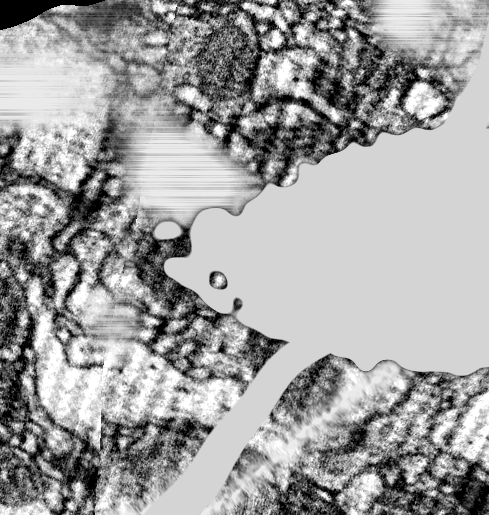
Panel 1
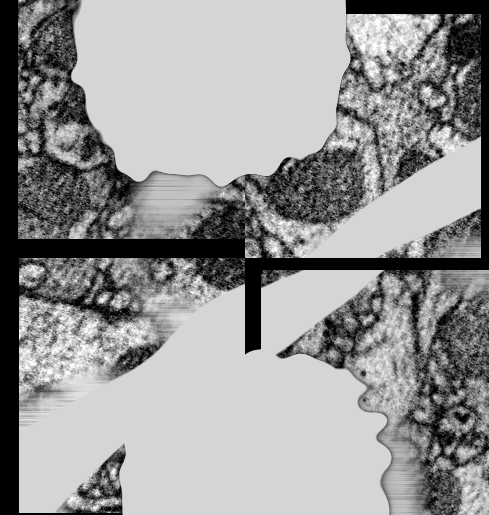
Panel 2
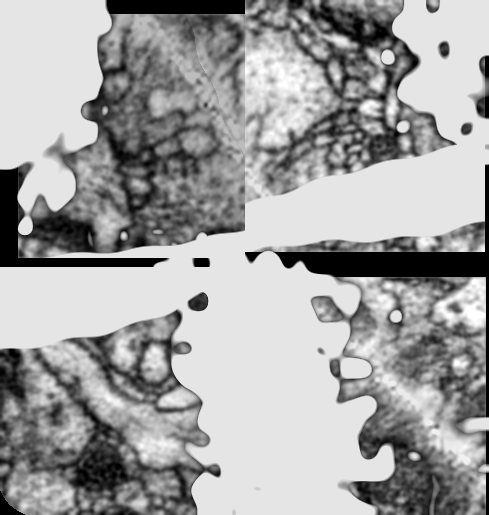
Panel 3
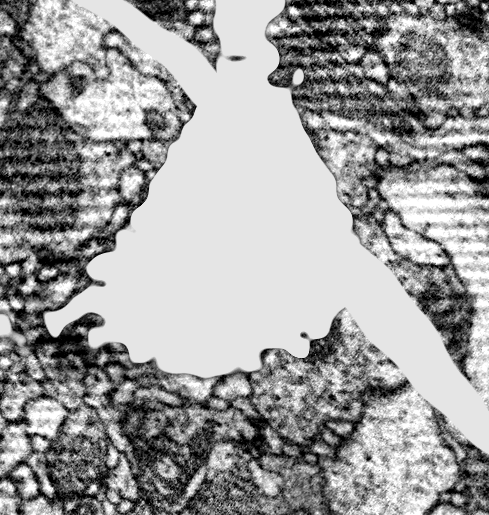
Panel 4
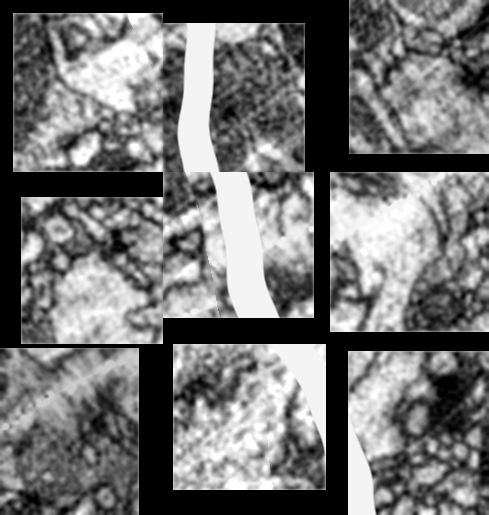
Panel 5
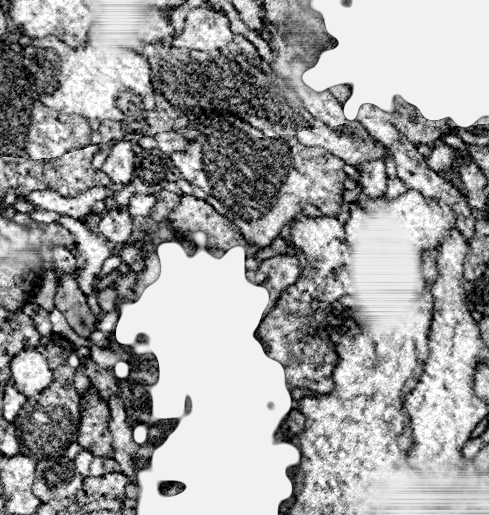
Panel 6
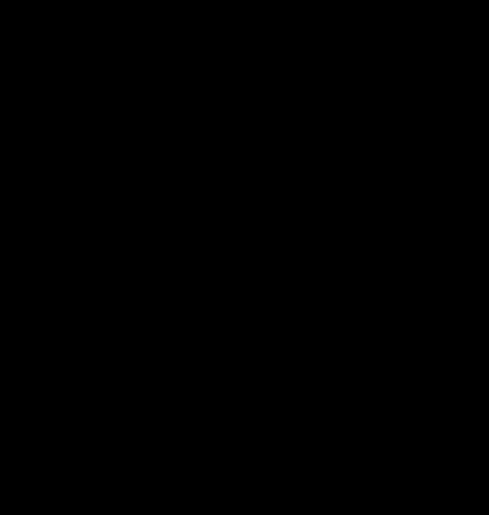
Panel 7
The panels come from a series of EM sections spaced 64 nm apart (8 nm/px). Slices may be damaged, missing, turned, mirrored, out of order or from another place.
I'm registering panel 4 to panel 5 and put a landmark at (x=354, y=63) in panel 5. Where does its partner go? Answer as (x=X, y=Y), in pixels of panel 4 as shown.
(x=362, y=63)

